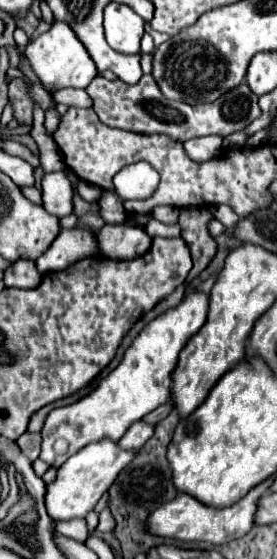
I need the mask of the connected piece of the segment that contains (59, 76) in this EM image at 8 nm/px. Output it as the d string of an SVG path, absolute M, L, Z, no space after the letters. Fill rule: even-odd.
M55 21L47 33L43 33L35 41L31 41L25 49L25 55L27 55L33 71L41 79L45 91L49 91L49 93L55 93L57 89L63 89L63 87L81 87L83 89L83 87L87 87L89 81L93 81L99 75L95 61L87 53L85 45L79 41L75 31L65 21Z

